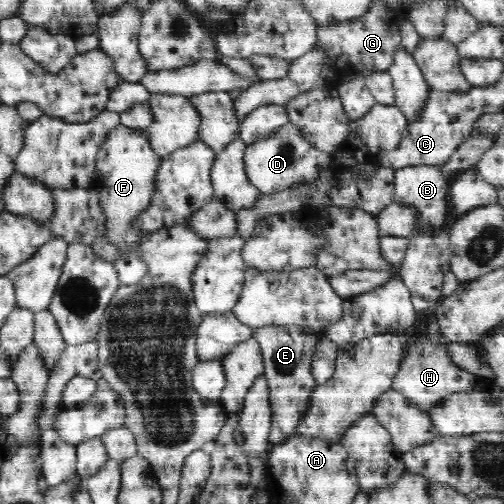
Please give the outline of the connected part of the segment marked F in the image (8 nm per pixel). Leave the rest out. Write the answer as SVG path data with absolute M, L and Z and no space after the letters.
M120 123L111 130L96 156L96 174L90 188L99 194L99 203L107 219L106 239L118 249L120 258L113 264L121 285L131 286L141 282L148 273L148 265L139 258L139 245L146 237L140 229L131 226L133 219L147 210L150 198L156 192L156 172L163 161L150 145L147 136L138 134Z

